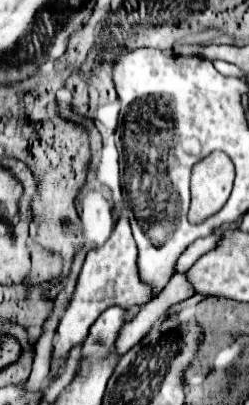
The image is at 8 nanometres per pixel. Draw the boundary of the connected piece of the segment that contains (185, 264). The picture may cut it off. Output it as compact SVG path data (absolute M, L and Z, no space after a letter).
M219 233L209 235L209 237L203 237L203 239L195 241L191 247L187 247L187 249L183 251L183 255L177 259L177 269L175 269L175 273L183 273L183 271L187 271L187 269L189 269L189 267L191 267L203 253L211 251L213 245L215 245L215 241L217 241L217 237L219 237Z

